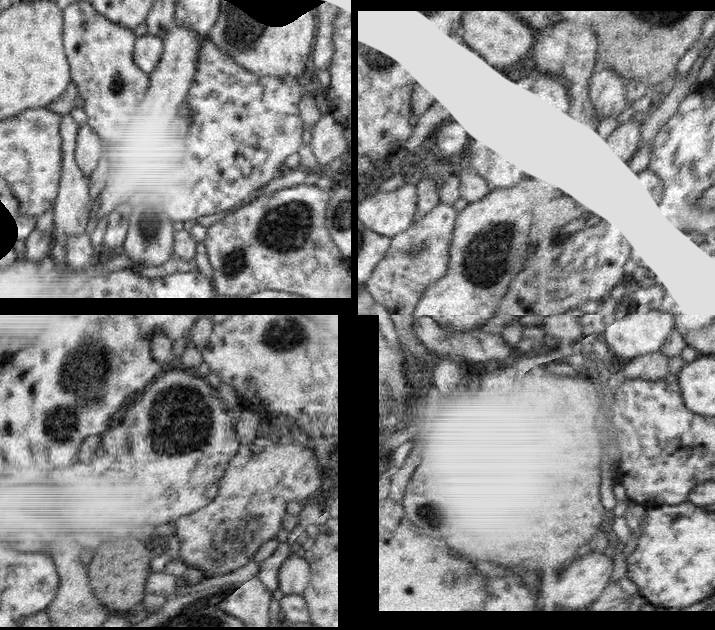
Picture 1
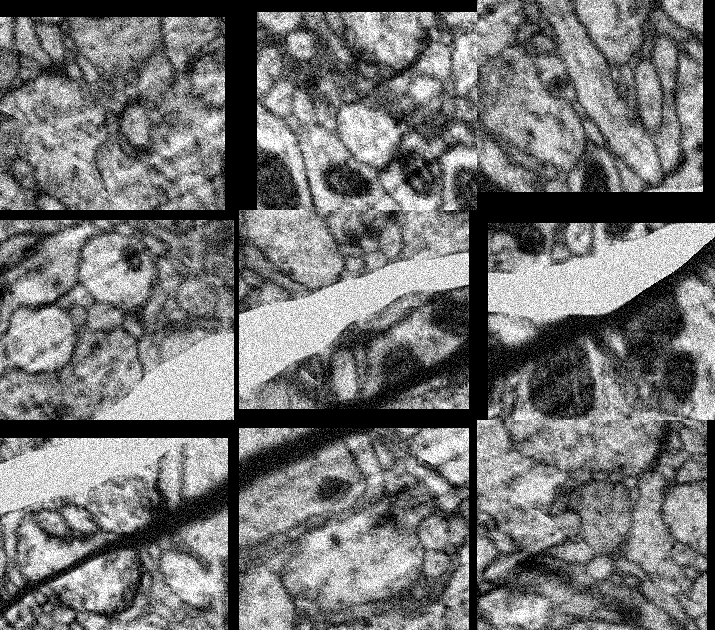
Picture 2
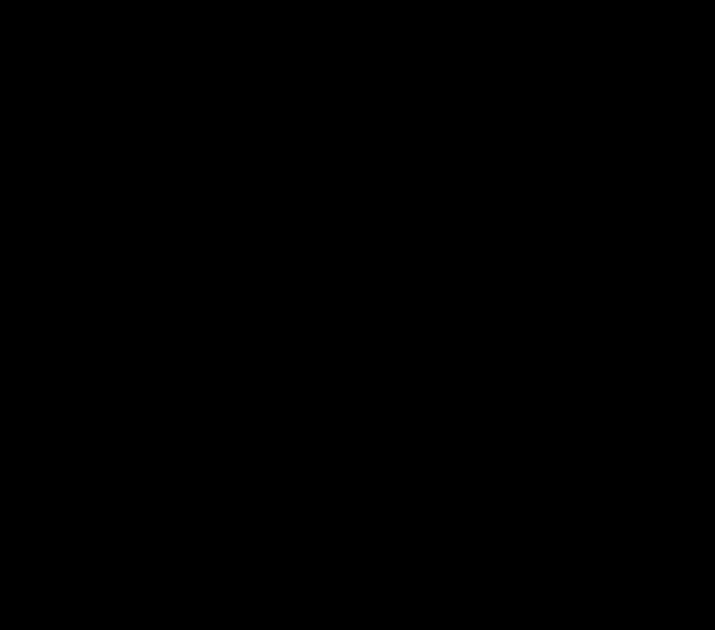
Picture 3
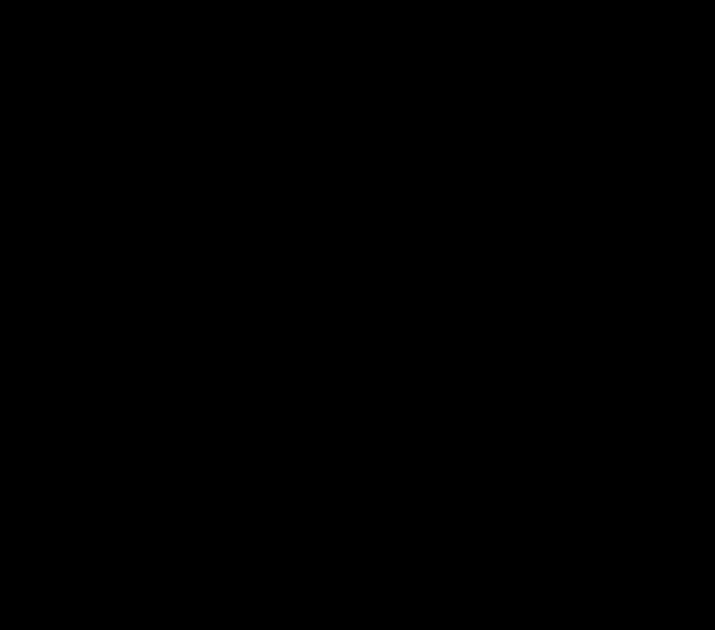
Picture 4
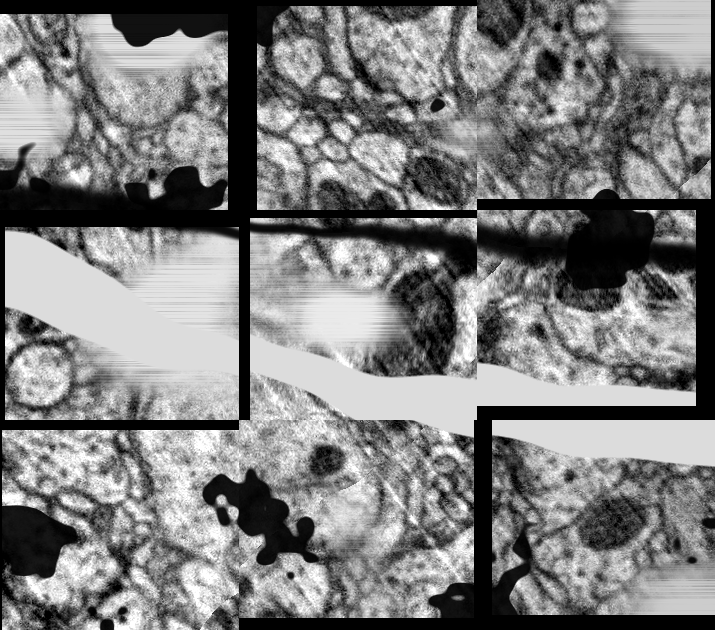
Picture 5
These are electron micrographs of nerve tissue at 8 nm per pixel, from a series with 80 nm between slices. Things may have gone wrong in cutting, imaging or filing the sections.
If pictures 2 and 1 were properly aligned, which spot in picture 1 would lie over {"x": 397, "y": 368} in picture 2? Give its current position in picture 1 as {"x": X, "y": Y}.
{"x": 393, "y": 368}

